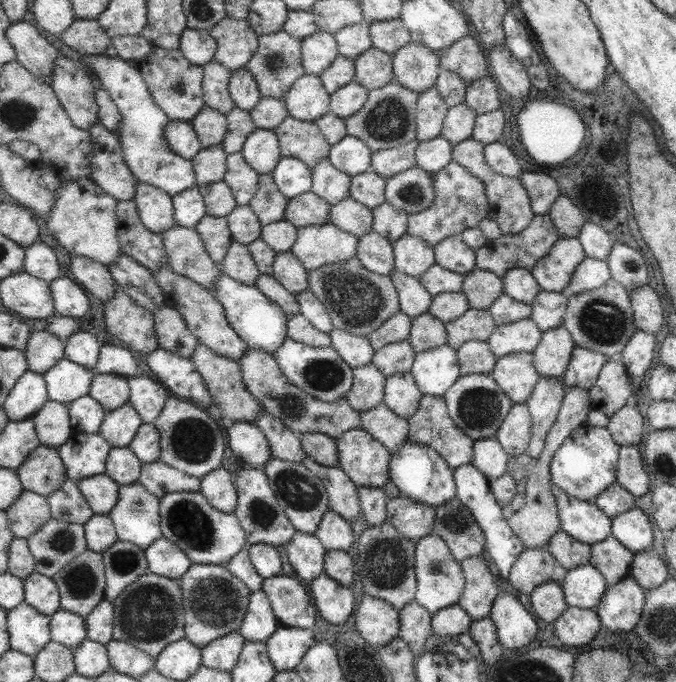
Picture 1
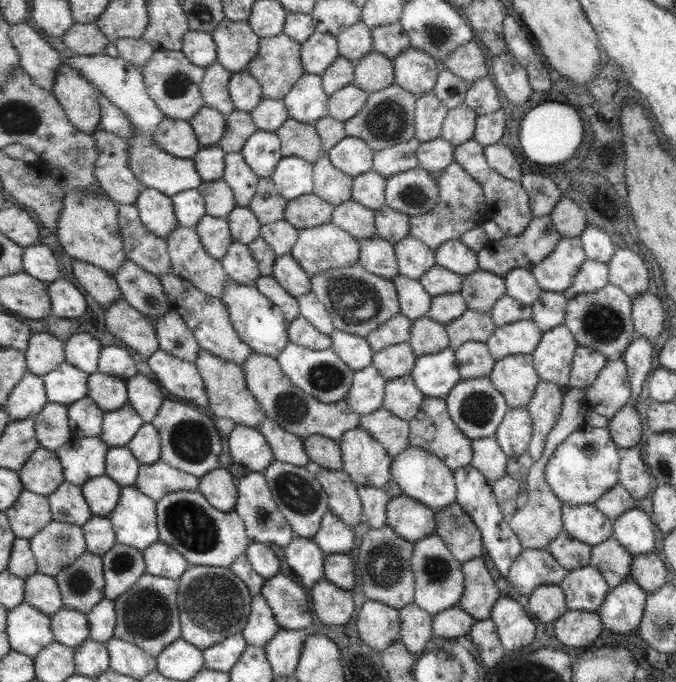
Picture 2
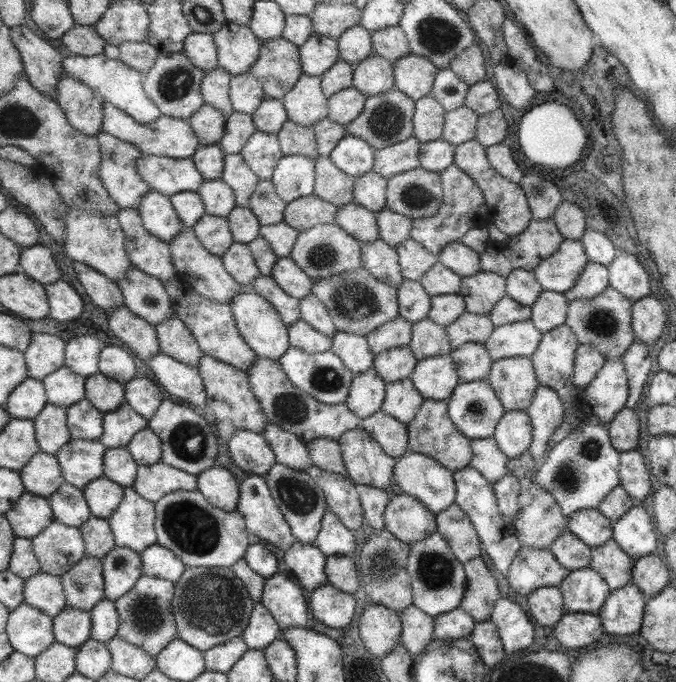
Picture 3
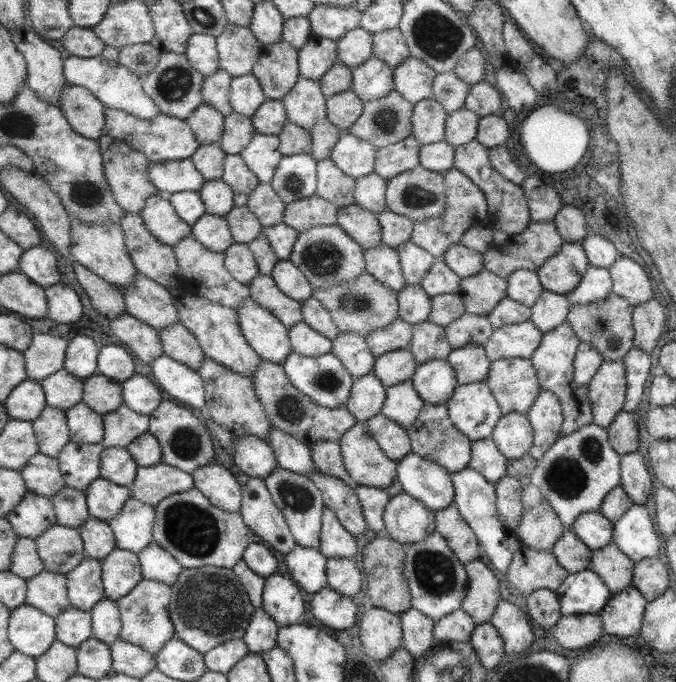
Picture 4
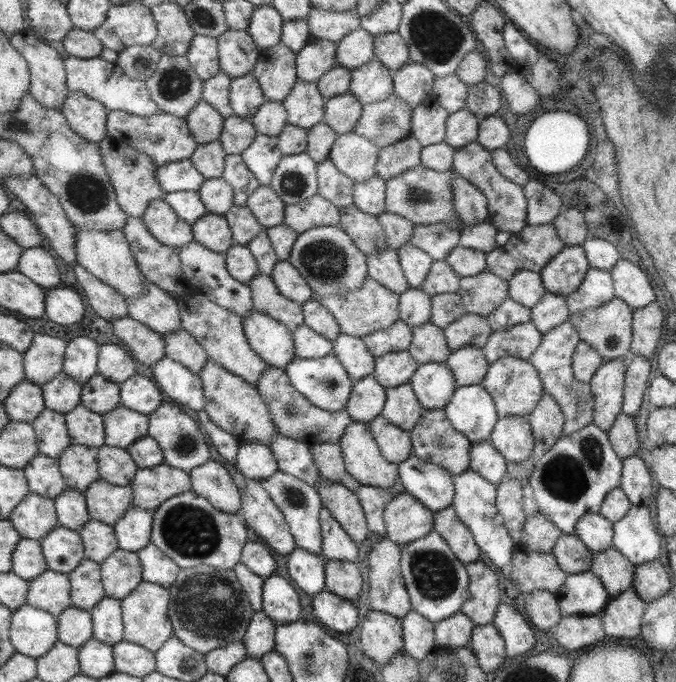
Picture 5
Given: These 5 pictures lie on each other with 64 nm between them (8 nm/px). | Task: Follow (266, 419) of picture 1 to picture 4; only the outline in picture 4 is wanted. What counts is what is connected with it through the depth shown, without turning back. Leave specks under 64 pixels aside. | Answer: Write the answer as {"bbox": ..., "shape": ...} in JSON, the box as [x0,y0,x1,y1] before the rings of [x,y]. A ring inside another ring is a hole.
{"bbox":[267,427,318,477],"shape":[[[276,427],[272,428],[267,442],[276,453],[279,467],[309,477],[317,472],[318,468],[309,444]]]}

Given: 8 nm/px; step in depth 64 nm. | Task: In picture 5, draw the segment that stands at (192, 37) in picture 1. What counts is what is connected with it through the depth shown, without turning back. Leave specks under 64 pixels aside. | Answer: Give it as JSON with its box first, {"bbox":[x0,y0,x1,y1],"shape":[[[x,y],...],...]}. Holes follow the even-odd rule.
{"bbox":[186,34,222,81],"shape":[[[196,34],[186,56],[197,74],[200,74],[200,77],[205,81],[222,70],[218,38]]]}

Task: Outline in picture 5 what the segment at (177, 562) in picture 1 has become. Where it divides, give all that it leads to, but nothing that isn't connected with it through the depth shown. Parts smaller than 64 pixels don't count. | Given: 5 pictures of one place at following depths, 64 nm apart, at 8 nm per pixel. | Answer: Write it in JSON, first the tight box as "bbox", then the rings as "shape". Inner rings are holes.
{"bbox":[139,542,182,588],"shape":[[[153,542],[141,549],[139,555],[144,566],[144,580],[171,588],[182,571],[181,566]]]}

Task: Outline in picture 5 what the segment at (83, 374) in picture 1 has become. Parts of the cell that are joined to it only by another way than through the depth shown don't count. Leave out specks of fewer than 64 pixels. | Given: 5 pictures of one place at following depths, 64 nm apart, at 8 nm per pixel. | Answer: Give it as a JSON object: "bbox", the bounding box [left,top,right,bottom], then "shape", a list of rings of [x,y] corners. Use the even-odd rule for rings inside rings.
{"bbox":[43,372,84,414],"shape":[[[65,372],[47,382],[43,388],[46,408],[67,414],[82,404],[84,386]]]}

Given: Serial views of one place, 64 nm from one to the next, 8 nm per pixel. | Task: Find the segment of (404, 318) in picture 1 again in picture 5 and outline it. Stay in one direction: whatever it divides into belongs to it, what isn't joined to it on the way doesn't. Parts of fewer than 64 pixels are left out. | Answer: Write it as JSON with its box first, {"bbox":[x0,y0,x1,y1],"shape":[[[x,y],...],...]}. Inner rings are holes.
{"bbox":[363,319,413,357],"shape":[[[401,319],[385,330],[368,334],[363,339],[376,357],[408,350],[413,342],[413,327]]]}

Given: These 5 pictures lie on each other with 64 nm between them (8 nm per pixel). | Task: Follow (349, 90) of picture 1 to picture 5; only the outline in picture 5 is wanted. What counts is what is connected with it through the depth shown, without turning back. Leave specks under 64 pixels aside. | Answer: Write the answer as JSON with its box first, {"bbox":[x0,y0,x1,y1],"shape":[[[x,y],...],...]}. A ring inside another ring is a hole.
{"bbox":[323,92,364,135],"shape":[[[347,92],[326,101],[326,114],[323,122],[331,125],[340,135],[354,131],[361,115],[364,103],[353,93]]]}

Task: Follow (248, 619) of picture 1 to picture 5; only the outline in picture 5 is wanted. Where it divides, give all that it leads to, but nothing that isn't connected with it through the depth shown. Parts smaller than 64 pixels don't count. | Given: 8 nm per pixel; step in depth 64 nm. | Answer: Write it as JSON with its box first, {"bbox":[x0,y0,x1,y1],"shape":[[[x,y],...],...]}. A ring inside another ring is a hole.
{"bbox":[244,611,277,659],"shape":[[[256,611],[244,638],[248,656],[260,659],[276,649],[277,622],[269,617],[265,611]]]}

